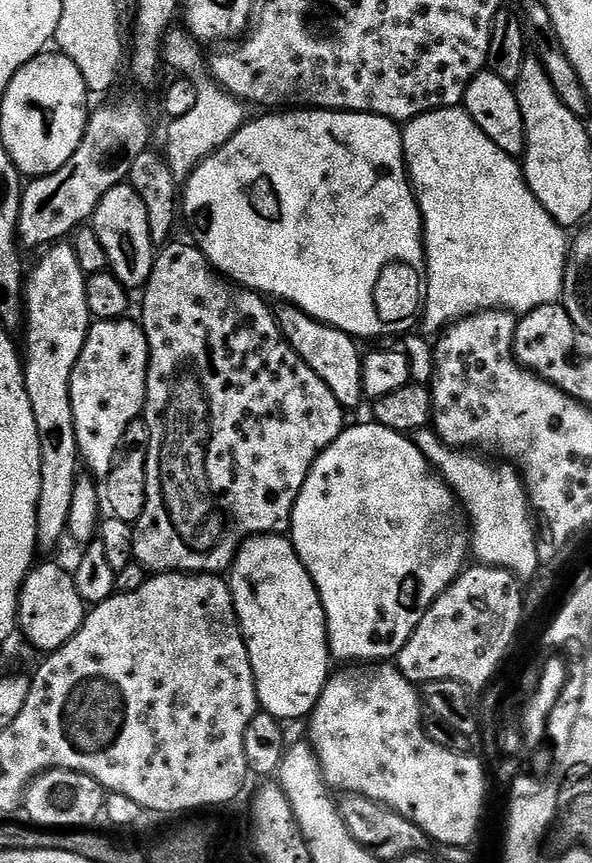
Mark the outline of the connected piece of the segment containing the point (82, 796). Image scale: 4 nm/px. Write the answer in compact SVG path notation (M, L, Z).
M52 768L35 776L28 783L28 789L22 799L22 812L25 812L27 823L35 824L41 828L88 828L96 819L101 819L104 807L104 792L100 783L81 772L66 770L65 768Z

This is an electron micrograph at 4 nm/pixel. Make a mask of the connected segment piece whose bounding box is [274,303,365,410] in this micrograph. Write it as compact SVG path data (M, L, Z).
M281 303L279 307L274 312L276 325L289 346L298 354L298 358L302 358L302 362L306 362L306 366L310 366L310 370L314 370L314 374L318 374L318 378L322 378L322 382L330 386L330 394L338 398L345 410L358 407L360 400L365 399L365 394L360 374L362 352L361 349L356 349L357 341L342 330L318 322L313 316L307 316L301 308L292 304Z

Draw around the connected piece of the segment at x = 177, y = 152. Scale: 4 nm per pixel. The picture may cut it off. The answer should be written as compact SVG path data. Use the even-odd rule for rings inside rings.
M207 82L208 84L195 85L194 104L182 118L168 120L168 129L164 132L164 148L162 155L168 162L168 169L176 178L187 178L210 154L217 152L243 124L246 123L246 105L243 100L237 100L229 92L225 92L219 84Z

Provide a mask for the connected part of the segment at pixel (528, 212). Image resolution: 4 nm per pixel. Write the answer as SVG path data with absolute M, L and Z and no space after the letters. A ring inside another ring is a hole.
M460 106L439 108L433 112L424 112L420 116L415 116L413 120L407 121L403 125L402 135L404 137L404 164L408 168L408 178L412 181L412 190L416 193L420 217L424 219L426 287L422 292L422 321L424 320L425 328L423 331L425 333L443 333L449 324L454 324L457 320L465 320L475 312L503 310L513 314L523 314L538 306L557 303L564 290L564 268L568 264L570 236L554 218L550 218L550 214L542 206L542 202L538 202L538 198L534 198L524 177L524 169L518 163L517 157L508 156L502 150L498 150L498 146L494 146L494 142L490 142L490 138L486 138L486 134L482 134L482 130L478 130L474 118L470 118L470 114Z

